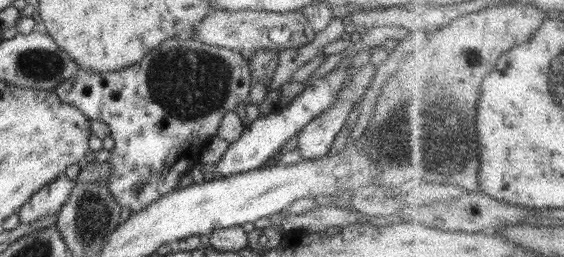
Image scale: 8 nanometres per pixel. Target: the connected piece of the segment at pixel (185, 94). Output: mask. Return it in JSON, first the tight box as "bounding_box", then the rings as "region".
{"bounding_box":[54,36,253,214],"region":[[[190,36],[184,39],[178,37],[163,41],[156,49],[149,51],[138,63],[120,71],[94,73],[91,69],[78,69],[67,81],[58,84],[54,90],[62,103],[73,105],[88,119],[98,120],[107,125],[109,135],[114,139],[114,147],[110,150],[110,158],[107,159],[108,163],[112,165],[112,169],[109,177],[102,180],[101,184],[109,189],[110,196],[114,198],[114,201],[116,201],[116,204],[120,208],[126,207],[134,214],[152,204],[152,201],[160,200],[160,198],[164,198],[164,195],[179,188],[179,179],[184,174],[190,173],[191,169],[200,163],[201,150],[216,136],[222,117],[226,115],[226,112],[235,110],[240,103],[249,102],[248,94],[250,93],[250,88],[253,86],[251,79],[251,67],[248,59],[244,57],[244,53],[232,51],[225,47],[212,47],[196,41]]]}

